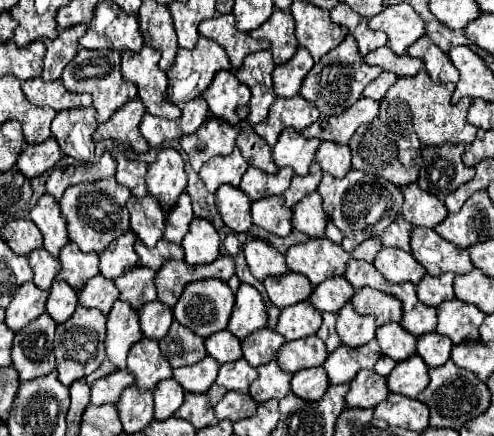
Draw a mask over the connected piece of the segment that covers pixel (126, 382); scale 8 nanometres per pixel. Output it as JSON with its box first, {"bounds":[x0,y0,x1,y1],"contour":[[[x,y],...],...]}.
{"bounds":[91,371,135,405],"contour":[[[113,371],[111,375],[105,375],[97,379],[91,385],[91,403],[103,405],[103,403],[117,403],[123,389],[129,387],[135,381],[135,377],[129,371]]]}

